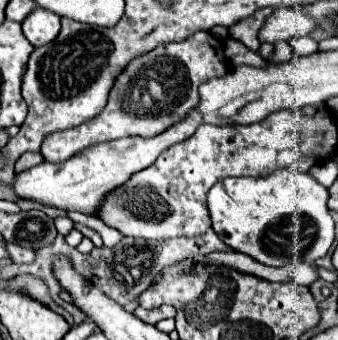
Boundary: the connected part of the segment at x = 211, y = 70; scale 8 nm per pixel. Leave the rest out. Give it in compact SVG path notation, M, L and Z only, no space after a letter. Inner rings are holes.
M200 30L180 42L170 42L168 46L156 46L154 50L134 58L116 78L114 88L110 90L106 108L94 118L72 130L62 130L50 134L40 154L46 162L64 162L84 148L116 140L124 136L158 136L172 124L180 122L188 116L192 108L200 104L198 86L210 78L226 76L228 66L222 52L222 42L214 38L210 32ZM150 86L162 86L162 94L152 94Z

